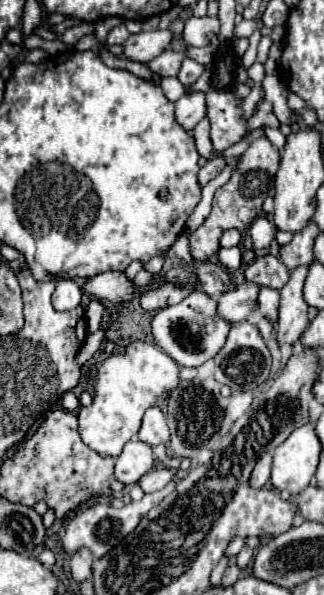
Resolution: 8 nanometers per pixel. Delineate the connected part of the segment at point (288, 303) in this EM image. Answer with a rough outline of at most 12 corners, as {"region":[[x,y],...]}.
{"region":[[306,266],[280,290],[278,346],[296,344],[308,328],[302,298]]}

